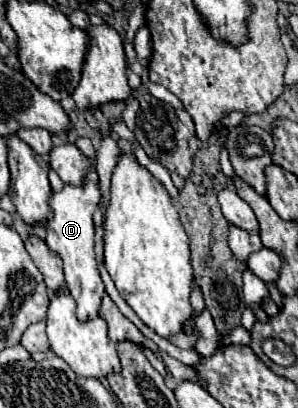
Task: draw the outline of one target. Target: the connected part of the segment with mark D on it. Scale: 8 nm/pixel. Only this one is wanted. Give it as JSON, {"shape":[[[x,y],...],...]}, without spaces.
{"shape":[[[91,163],[83,185],[65,185],[61,193],[53,193],[49,207],[51,207],[51,219],[47,221],[47,245],[51,251],[59,253],[63,259],[63,271],[65,271],[65,285],[73,299],[77,301],[77,315],[81,321],[91,319],[99,315],[101,297],[105,293],[105,285],[99,277],[95,251],[93,251],[93,213],[101,201],[101,189],[99,189],[99,175],[95,169],[95,163]]]}

